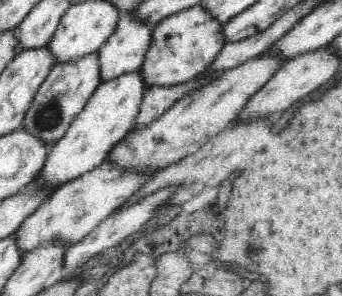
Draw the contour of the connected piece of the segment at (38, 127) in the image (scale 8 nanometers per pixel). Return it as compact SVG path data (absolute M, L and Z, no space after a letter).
M98 52L89 53L83 59L71 63L55 63L35 92L31 106L24 117L22 128L45 143L52 144L60 140L69 129L71 122L74 120L73 117L81 113L86 101L99 85L101 85L101 81Z

